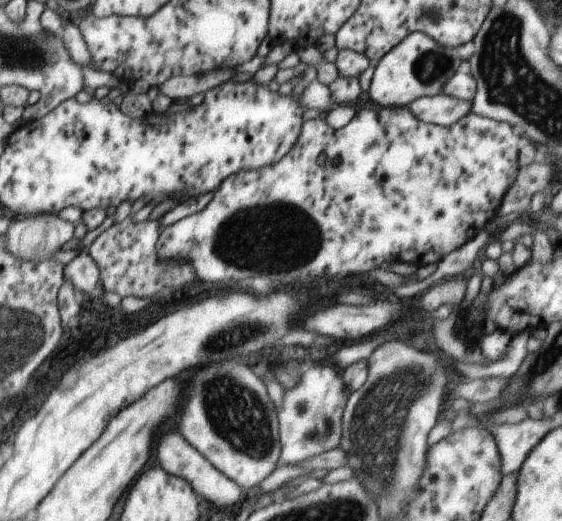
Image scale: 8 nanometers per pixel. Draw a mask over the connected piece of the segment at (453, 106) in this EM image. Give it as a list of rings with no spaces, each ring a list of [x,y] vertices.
[[[437,94],[422,97],[408,105],[412,113],[428,124],[449,127],[471,113],[471,101],[463,101],[450,95]]]

